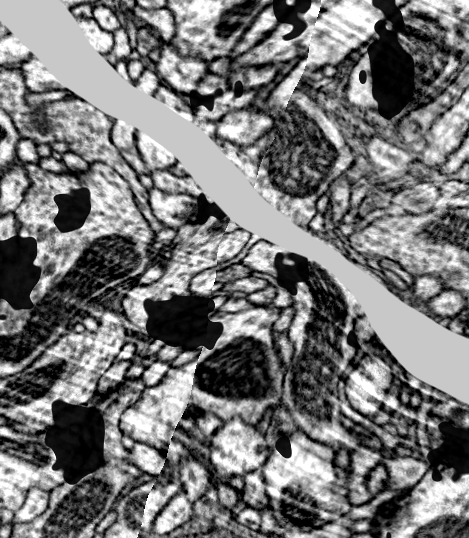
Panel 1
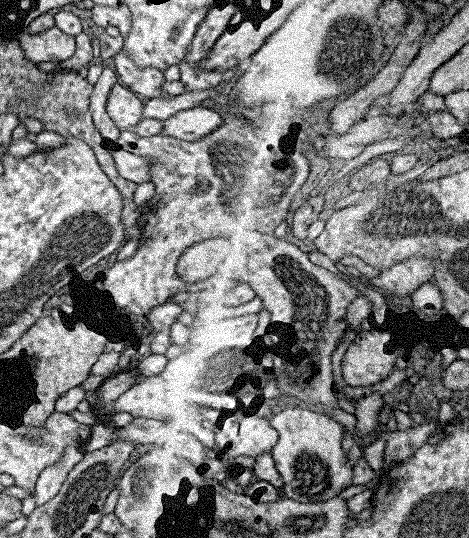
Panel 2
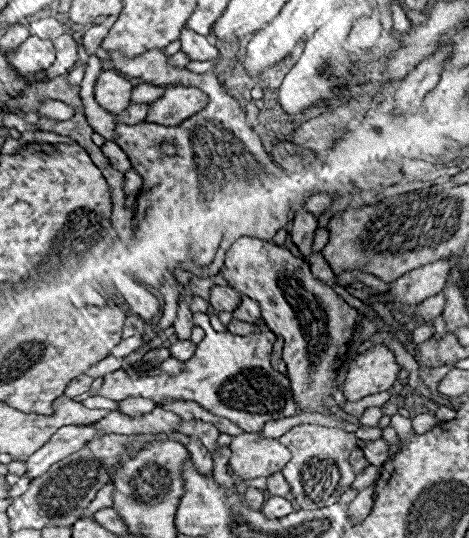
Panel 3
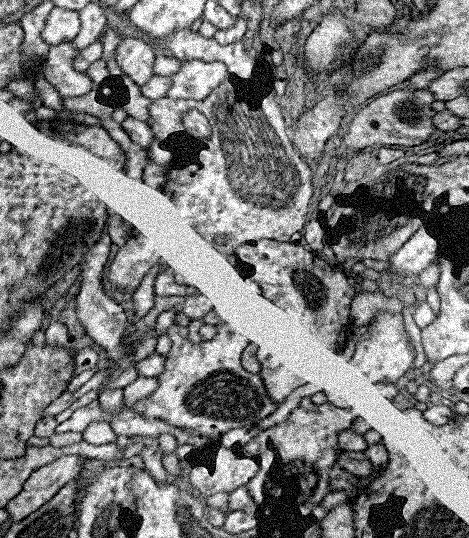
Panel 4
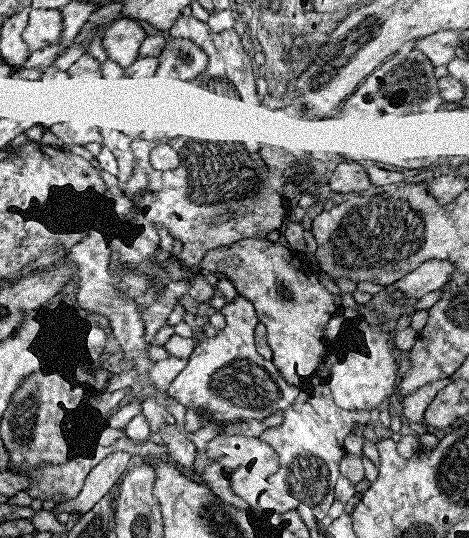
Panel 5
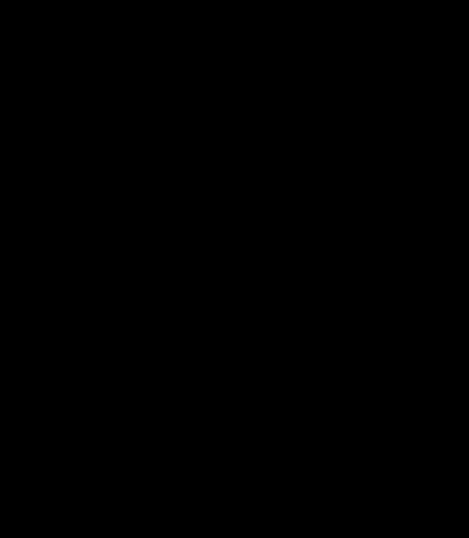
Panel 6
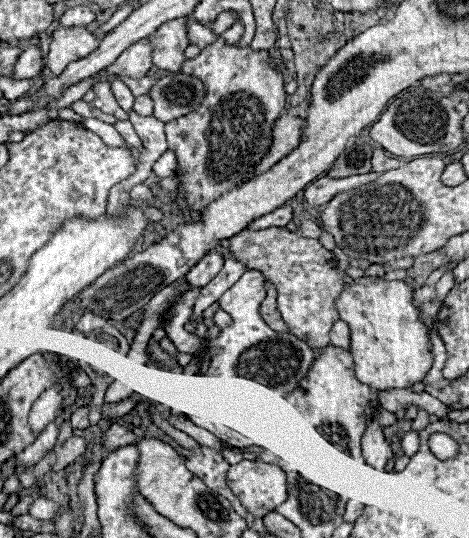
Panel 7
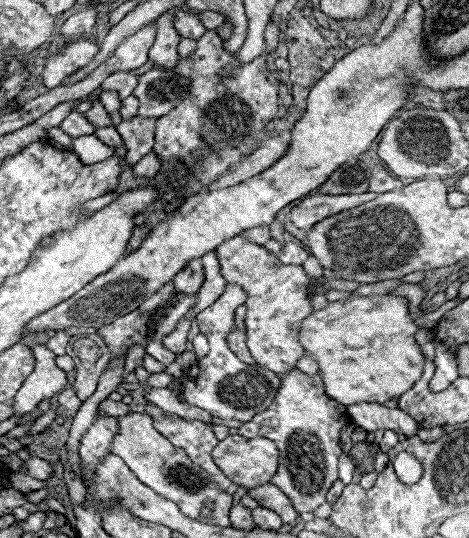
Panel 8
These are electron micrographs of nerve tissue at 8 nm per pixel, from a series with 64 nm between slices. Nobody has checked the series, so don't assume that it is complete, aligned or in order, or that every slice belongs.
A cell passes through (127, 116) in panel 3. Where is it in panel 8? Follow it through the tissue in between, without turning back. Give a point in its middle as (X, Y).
(130, 106)

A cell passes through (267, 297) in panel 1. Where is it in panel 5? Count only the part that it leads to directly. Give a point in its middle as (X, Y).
(226, 292)

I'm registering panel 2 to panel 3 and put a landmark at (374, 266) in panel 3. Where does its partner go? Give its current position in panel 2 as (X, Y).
(363, 253)

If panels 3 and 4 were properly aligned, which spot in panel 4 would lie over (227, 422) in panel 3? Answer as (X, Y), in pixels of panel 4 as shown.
(189, 432)

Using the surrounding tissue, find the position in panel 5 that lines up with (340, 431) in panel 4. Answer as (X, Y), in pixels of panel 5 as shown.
(343, 433)

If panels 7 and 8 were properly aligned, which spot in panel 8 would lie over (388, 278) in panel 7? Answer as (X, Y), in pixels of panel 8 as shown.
(382, 297)

